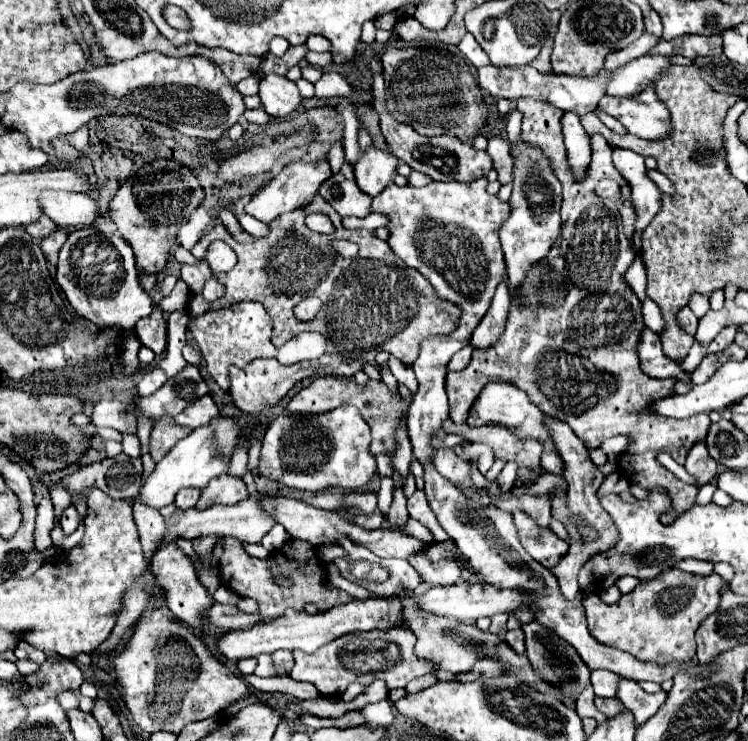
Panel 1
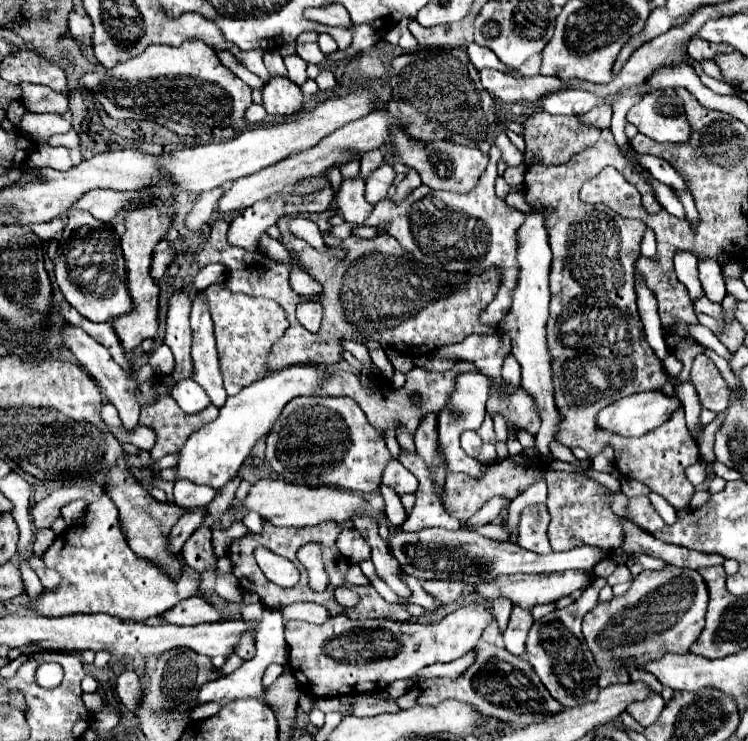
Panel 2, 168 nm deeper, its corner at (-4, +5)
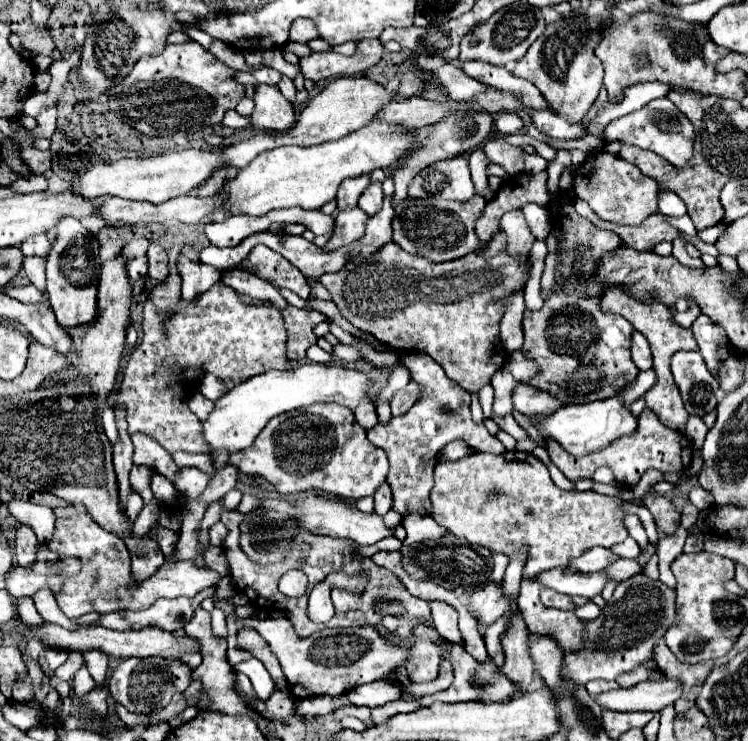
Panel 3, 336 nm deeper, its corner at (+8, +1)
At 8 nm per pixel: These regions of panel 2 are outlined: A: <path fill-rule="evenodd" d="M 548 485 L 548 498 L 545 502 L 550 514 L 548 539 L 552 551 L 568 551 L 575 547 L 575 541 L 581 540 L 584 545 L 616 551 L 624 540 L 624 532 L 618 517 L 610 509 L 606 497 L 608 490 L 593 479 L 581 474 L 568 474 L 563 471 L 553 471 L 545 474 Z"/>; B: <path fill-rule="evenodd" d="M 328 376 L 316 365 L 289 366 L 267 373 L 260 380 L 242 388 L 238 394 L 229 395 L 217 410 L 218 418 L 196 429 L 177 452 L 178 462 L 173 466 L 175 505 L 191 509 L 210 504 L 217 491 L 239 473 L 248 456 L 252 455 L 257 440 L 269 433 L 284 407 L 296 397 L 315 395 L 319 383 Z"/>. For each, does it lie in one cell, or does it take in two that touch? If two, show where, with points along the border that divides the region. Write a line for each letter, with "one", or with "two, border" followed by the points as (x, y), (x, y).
A: one
B: two, border (175, 480), (184, 478), (193, 483), (204, 484), (217, 490)

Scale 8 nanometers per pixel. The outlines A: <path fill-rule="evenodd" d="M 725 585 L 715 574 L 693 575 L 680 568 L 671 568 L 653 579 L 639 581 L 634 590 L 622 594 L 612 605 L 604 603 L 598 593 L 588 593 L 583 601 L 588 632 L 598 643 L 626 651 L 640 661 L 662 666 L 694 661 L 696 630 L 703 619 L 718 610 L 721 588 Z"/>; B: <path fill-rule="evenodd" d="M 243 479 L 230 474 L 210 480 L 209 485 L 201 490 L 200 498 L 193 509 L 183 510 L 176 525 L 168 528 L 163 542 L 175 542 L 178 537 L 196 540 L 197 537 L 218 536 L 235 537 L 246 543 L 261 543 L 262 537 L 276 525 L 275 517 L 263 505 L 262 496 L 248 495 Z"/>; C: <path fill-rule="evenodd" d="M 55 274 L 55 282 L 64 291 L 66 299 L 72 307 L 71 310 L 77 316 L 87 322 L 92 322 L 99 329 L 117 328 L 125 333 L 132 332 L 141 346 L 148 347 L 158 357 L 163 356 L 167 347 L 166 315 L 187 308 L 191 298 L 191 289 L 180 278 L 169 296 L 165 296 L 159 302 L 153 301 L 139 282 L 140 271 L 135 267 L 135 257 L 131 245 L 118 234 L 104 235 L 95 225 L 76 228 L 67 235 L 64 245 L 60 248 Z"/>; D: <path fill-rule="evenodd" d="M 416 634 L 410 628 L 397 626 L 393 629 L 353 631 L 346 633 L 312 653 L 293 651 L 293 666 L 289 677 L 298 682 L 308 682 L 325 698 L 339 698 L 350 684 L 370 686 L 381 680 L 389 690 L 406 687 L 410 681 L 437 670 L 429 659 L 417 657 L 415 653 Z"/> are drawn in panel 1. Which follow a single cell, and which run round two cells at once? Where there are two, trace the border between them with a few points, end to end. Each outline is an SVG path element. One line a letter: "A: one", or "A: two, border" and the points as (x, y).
A: one
B: two, border (248, 497), (244, 497), (234, 504), (217, 503), (202, 509), (194, 508)
C: two, border (166, 314), (155, 307), (133, 325), (132, 331)
D: one

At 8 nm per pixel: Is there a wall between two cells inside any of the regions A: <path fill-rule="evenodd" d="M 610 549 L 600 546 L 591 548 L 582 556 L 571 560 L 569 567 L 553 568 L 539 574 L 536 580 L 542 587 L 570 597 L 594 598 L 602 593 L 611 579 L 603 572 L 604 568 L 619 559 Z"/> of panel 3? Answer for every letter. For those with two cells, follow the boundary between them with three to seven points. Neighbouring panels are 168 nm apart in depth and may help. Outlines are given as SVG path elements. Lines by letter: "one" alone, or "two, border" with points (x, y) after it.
A: two, border (569, 567), (574, 567), (583, 573), (602, 571)

